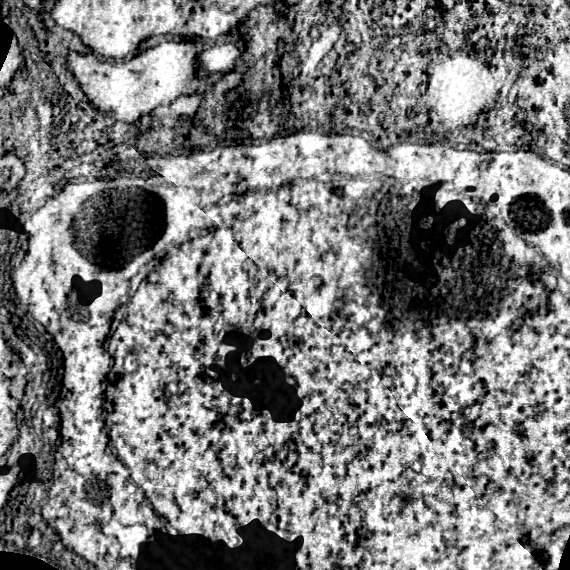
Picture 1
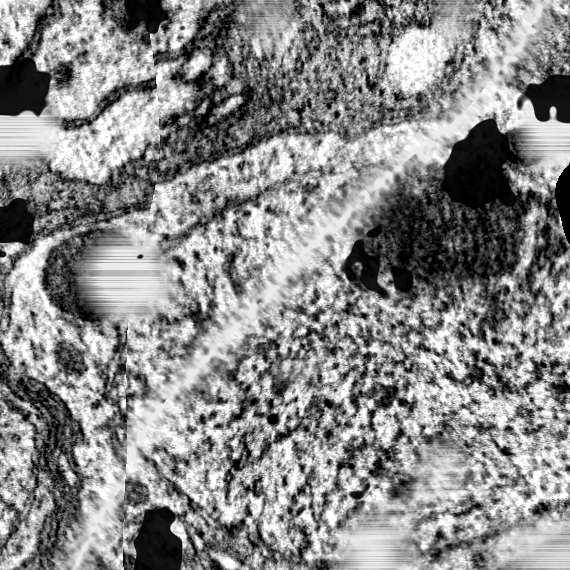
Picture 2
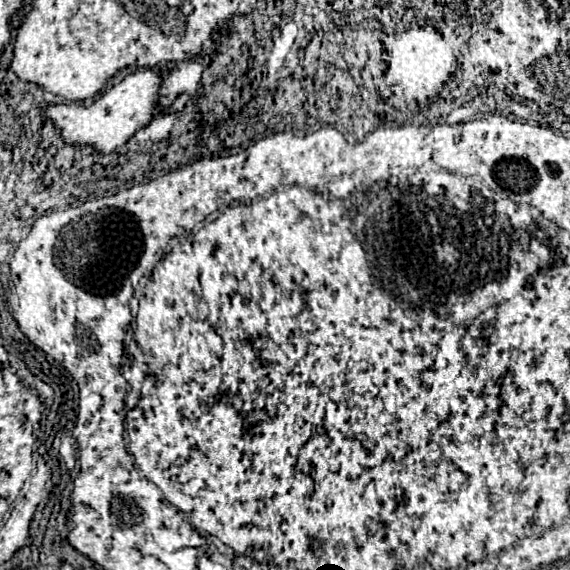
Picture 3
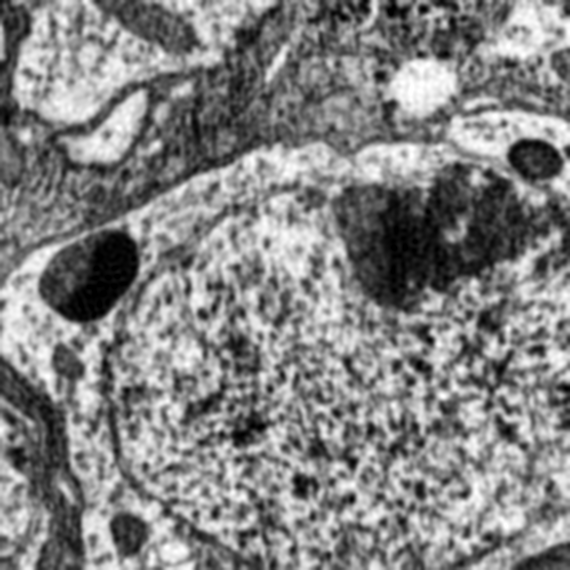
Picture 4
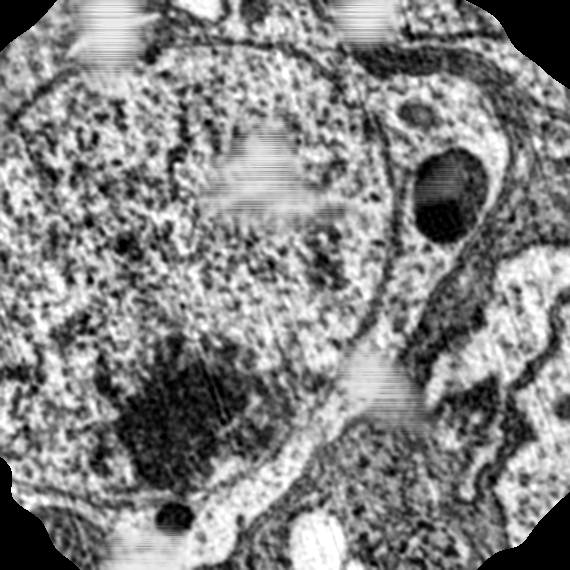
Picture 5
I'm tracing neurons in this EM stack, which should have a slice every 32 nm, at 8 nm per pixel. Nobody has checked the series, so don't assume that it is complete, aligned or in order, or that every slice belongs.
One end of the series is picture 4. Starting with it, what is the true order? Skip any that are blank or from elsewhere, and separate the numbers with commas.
4, 3, 1, 2, 5

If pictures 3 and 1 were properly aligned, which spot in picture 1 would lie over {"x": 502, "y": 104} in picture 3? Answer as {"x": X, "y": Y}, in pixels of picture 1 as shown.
{"x": 537, "y": 142}

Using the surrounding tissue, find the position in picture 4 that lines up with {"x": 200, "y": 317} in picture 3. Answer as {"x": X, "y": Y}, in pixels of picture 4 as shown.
{"x": 183, "y": 328}

